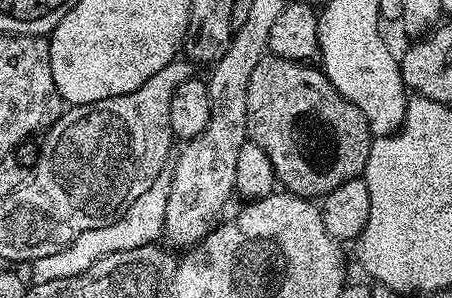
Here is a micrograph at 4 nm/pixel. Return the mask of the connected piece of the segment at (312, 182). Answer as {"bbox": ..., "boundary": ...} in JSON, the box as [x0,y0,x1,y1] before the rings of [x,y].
{"bbox":[247,55,374,199],"boundary":[[[272,55],[264,57],[259,67],[251,71],[251,83],[247,83],[247,131],[248,140],[258,144],[267,153],[276,180],[288,192],[299,197],[321,199],[335,191],[340,184],[364,174],[374,136],[369,131],[363,111],[344,98],[320,68],[312,69],[311,66],[309,63],[288,61]]]}

